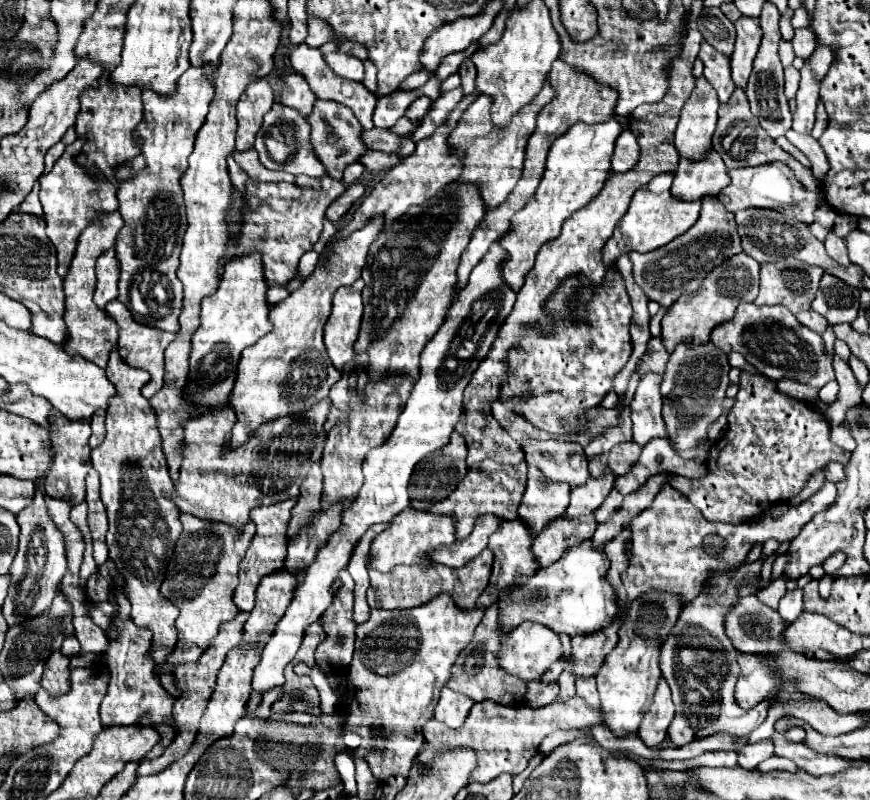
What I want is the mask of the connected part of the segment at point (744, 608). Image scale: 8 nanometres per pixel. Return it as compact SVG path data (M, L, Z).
M746 596L742 600L738 600L738 604L734 604L734 608L730 608L730 612L726 614L726 636L732 640L736 652L746 652L746 654L766 654L766 652L774 652L780 648L786 648L784 640L782 640L782 632L784 632L786 624L782 620L782 616L776 610L766 608L756 596Z

